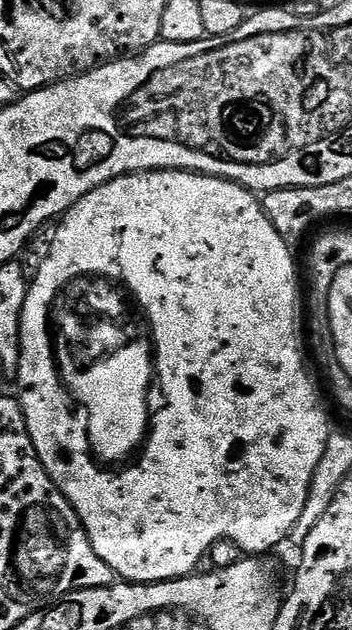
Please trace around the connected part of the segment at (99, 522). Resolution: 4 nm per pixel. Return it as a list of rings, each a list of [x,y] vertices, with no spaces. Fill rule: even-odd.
[[[137,171],[137,172],[136,172],[136,173],[132,173],[132,174],[131,174],[131,175],[125,175],[125,176],[124,176],[124,177],[116,177],[116,178],[115,178],[115,179],[113,179],[113,180],[112,180],[112,181],[108,181],[108,182],[107,182],[107,183],[105,183],[105,184],[104,184],[104,185],[100,185],[100,186],[99,186],[99,187],[97,187],[97,188],[96,188],[96,189],[92,189],[92,193],[88,193],[88,194],[87,194],[87,195],[85,195],[85,196],[84,196],[84,197],[80,197],[80,201],[76,201],[76,205],[72,205],[72,206],[71,206],[71,207],[69,207],[69,209],[68,209],[68,210],[66,210],[66,213],[65,213],[65,215],[63,215],[63,216],[61,216],[61,219],[60,219],[60,222],[59,222],[59,223],[58,223],[58,224],[57,224],[57,227],[58,227],[58,232],[56,232],[56,233],[55,233],[55,235],[54,235],[54,240],[52,240],[52,241],[51,241],[51,243],[50,243],[50,252],[48,252],[48,253],[47,253],[47,255],[46,255],[46,260],[44,260],[44,261],[43,261],[43,263],[42,263],[42,264],[40,264],[40,265],[39,265],[39,267],[38,267],[38,272],[36,272],[36,273],[35,273],[35,275],[34,275],[34,272],[33,272],[33,275],[32,275],[32,278],[31,278],[31,279],[30,279],[30,280],[29,280],[29,285],[30,285],[30,288],[29,288],[29,289],[28,289],[28,297],[26,297],[26,298],[25,298],[25,299],[24,299],[24,317],[23,317],[23,318],[22,318],[22,321],[21,321],[21,323],[20,323],[20,365],[19,365],[19,366],[18,366],[18,374],[17,374],[17,376],[16,376],[16,382],[18,382],[18,387],[19,387],[19,389],[20,389],[20,390],[22,390],[22,395],[21,395],[21,394],[19,394],[19,395],[18,395],[18,396],[17,396],[17,401],[18,401],[18,403],[19,403],[19,405],[20,405],[20,406],[22,406],[22,412],[23,412],[23,413],[24,413],[24,417],[25,417],[25,418],[26,418],[26,424],[27,424],[27,425],[28,425],[28,437],[32,437],[32,445],[33,445],[33,446],[34,446],[34,448],[35,448],[35,449],[36,449],[36,457],[40,457],[40,465],[44,465],[44,469],[45,469],[45,470],[46,470],[46,472],[47,472],[47,473],[48,473],[48,477],[52,477],[52,481],[53,481],[53,482],[54,482],[54,484],[55,484],[55,485],[56,485],[56,489],[60,489],[60,493],[64,493],[64,497],[65,497],[65,498],[66,498],[66,499],[67,499],[67,501],[69,501],[69,502],[70,502],[70,504],[71,504],[71,505],[72,505],[72,509],[76,509],[76,513],[77,513],[77,514],[78,514],[78,516],[79,516],[79,517],[80,517],[80,521],[81,521],[81,522],[82,522],[82,524],[83,524],[83,525],[84,525],[84,529],[85,529],[85,530],[86,530],[86,532],[87,532],[87,533],[88,533],[88,541],[92,541],[92,549],[96,549],[96,554],[97,554],[97,555],[98,555],[98,556],[99,556],[99,557],[100,557],[100,561],[104,561],[104,565],[108,565],[108,566],[109,566],[109,567],[111,567],[111,569],[112,569],[112,570],[114,570],[114,573],[115,573],[115,576],[117,576],[117,578],[118,578],[118,579],[119,579],[119,580],[122,580],[122,581],[125,581],[125,582],[128,582],[128,583],[166,583],[166,582],[168,582],[168,581],[169,581],[169,579],[185,579],[185,578],[186,578],[186,576],[187,576],[187,575],[189,575],[189,574],[191,574],[191,573],[194,573],[194,572],[197,572],[197,571],[198,571],[198,570],[199,570],[199,567],[198,567],[198,562],[200,562],[200,561],[201,561],[201,559],[202,559],[202,562],[203,562],[203,560],[205,560],[205,559],[206,559],[206,558],[207,558],[207,556],[209,556],[209,554],[210,554],[210,547],[211,547],[211,546],[212,546],[212,545],[216,545],[216,541],[220,541],[220,540],[221,540],[221,539],[227,539],[227,540],[228,540],[228,541],[232,541],[232,542],[233,542],[233,543],[235,543],[235,545],[236,545],[236,546],[237,546],[237,547],[239,547],[239,548],[240,548],[240,550],[241,550],[241,551],[243,551],[243,552],[244,552],[244,553],[245,553],[245,554],[246,554],[246,555],[247,555],[247,556],[250,556],[250,557],[262,557],[262,556],[265,556],[265,554],[264,554],[264,553],[265,553],[265,551],[270,551],[270,550],[272,550],[272,549],[273,549],[273,547],[278,547],[278,546],[280,546],[280,545],[281,545],[281,543],[283,543],[283,544],[285,544],[285,543],[286,543],[286,542],[287,542],[287,540],[289,540],[289,538],[290,538],[290,530],[291,530],[291,529],[293,529],[293,527],[294,527],[294,526],[295,526],[295,525],[296,525],[296,521],[300,521],[300,513],[304,513],[304,505],[305,505],[305,504],[306,504],[306,502],[307,502],[307,501],[308,501],[308,489],[309,489],[309,488],[310,488],[310,486],[311,486],[311,485],[312,485],[312,477],[313,477],[313,476],[314,476],[314,474],[315,474],[315,473],[316,473],[316,465],[320,465],[320,457],[324,457],[324,449],[325,449],[325,448],[326,448],[326,446],[327,446],[327,445],[328,445],[328,437],[329,437],[329,436],[330,436],[330,435],[331,435],[331,434],[332,434],[332,426],[331,426],[331,427],[330,427],[330,419],[329,419],[329,417],[328,417],[328,416],[326,416],[326,411],[325,411],[325,409],[324,409],[324,408],[322,408],[322,403],[321,403],[321,401],[320,401],[320,400],[318,400],[318,391],[317,391],[317,389],[316,389],[316,388],[314,388],[314,383],[313,383],[313,381],[312,381],[312,380],[310,380],[310,375],[309,375],[309,373],[308,373],[308,372],[306,372],[306,363],[305,363],[305,361],[304,361],[304,360],[302,360],[302,347],[301,347],[301,345],[300,345],[300,344],[298,344],[298,327],[299,327],[299,331],[300,331],[300,315],[299,315],[299,319],[298,319],[298,267],[297,267],[297,265],[296,265],[296,264],[294,264],[294,255],[293,255],[293,253],[292,253],[292,252],[290,252],[290,251],[293,251],[293,250],[292,250],[292,247],[291,247],[291,244],[288,244],[288,243],[285,243],[285,241],[284,241],[284,240],[282,240],[282,238],[281,238],[281,237],[280,237],[280,233],[276,233],[276,229],[275,229],[275,228],[274,228],[274,226],[273,226],[273,225],[272,225],[272,221],[268,221],[268,217],[267,217],[267,216],[266,216],[266,214],[265,214],[265,213],[264,213],[264,209],[263,209],[263,208],[262,208],[262,205],[261,205],[261,202],[260,202],[260,199],[259,199],[259,196],[258,196],[258,195],[257,195],[257,194],[255,194],[255,192],[253,192],[253,191],[251,191],[251,190],[249,190],[249,189],[247,189],[247,188],[244,188],[244,187],[241,187],[241,185],[239,185],[239,184],[238,184],[238,183],[232,183],[232,182],[230,182],[230,180],[228,180],[228,179],[220,179],[220,178],[218,178],[218,176],[216,176],[216,175],[204,175],[204,174],[201,174],[201,173],[199,173],[199,172],[197,172],[197,171]],[[83,277],[105,277],[105,278],[107,278],[107,279],[109,279],[109,280],[111,280],[111,281],[117,281],[117,282],[118,282],[118,283],[119,283],[119,284],[121,284],[121,286],[122,286],[122,287],[123,287],[123,288],[126,288],[126,289],[128,289],[128,291],[129,291],[129,294],[130,294],[130,295],[131,295],[131,296],[133,296],[133,298],[134,298],[134,299],[135,299],[135,300],[136,300],[136,303],[137,303],[137,306],[138,306],[138,307],[139,307],[139,308],[141,308],[141,310],[142,310],[142,311],[143,311],[143,312],[144,312],[144,315],[145,315],[145,318],[146,318],[146,319],[147,319],[147,320],[148,320],[148,323],[149,323],[149,326],[150,326],[150,327],[151,327],[151,328],[152,328],[152,342],[153,342],[153,344],[154,344],[154,369],[155,369],[155,372],[156,372],[156,391],[157,391],[157,394],[158,394],[158,391],[159,391],[159,393],[160,393],[160,394],[162,394],[162,400],[160,400],[160,401],[159,401],[159,403],[158,403],[158,400],[157,400],[157,403],[156,403],[156,406],[155,406],[155,407],[154,407],[154,408],[153,408],[153,411],[152,411],[152,414],[151,414],[151,417],[150,417],[150,425],[149,425],[149,428],[148,428],[148,434],[147,434],[147,436],[146,436],[146,441],[145,441],[145,444],[144,444],[144,450],[143,450],[143,451],[142,451],[142,452],[141,452],[141,454],[139,454],[139,455],[138,455],[138,456],[137,456],[137,459],[138,459],[138,458],[139,458],[139,459],[138,459],[138,463],[134,463],[134,462],[131,462],[131,463],[130,463],[130,464],[129,464],[129,465],[126,465],[126,466],[130,466],[130,465],[131,465],[131,467],[126,467],[126,466],[123,466],[123,467],[122,467],[122,468],[121,468],[121,469],[107,469],[107,468],[106,468],[106,467],[105,467],[105,466],[103,466],[103,464],[102,464],[102,463],[101,463],[101,462],[98,462],[98,461],[95,461],[95,460],[94,460],[94,459],[93,459],[93,458],[92,458],[92,452],[91,452],[91,449],[90,449],[90,434],[88,434],[88,433],[87,433],[87,431],[86,431],[86,420],[85,420],[85,418],[83,418],[83,416],[82,416],[82,415],[81,415],[81,414],[80,414],[80,411],[79,411],[79,408],[78,408],[78,407],[77,407],[77,406],[75,406],[75,404],[74,404],[74,403],[73,403],[73,402],[72,402],[72,400],[71,400],[71,398],[70,398],[70,392],[69,392],[69,391],[67,391],[67,390],[66,390],[66,386],[64,386],[64,385],[63,385],[63,384],[62,384],[62,374],[61,374],[61,373],[60,373],[60,372],[59,372],[59,371],[58,371],[58,361],[57,361],[57,358],[56,358],[56,356],[55,356],[55,353],[54,353],[54,336],[53,336],[53,334],[52,334],[52,312],[53,312],[53,311],[54,311],[54,310],[55,310],[55,307],[56,307],[56,304],[57,304],[57,302],[58,302],[58,300],[59,300],[59,298],[60,298],[60,293],[62,293],[62,292],[65,292],[65,290],[66,290],[66,288],[67,288],[67,287],[69,287],[69,286],[70,286],[70,284],[71,284],[71,282],[72,282],[72,281],[77,281],[77,280],[79,280],[79,279],[81,279],[81,278],[83,278]]]

